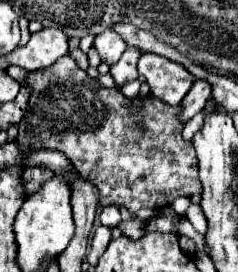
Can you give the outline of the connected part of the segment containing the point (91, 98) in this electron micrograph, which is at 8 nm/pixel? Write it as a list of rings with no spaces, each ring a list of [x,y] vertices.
[[[68,55],[66,57],[60,57],[50,69],[40,69],[40,71],[34,71],[28,75],[26,83],[30,83],[32,87],[32,95],[30,95],[30,105],[26,107],[26,113],[22,117],[22,121],[18,123],[20,131],[18,131],[18,145],[22,151],[28,151],[28,149],[56,149],[56,151],[62,151],[66,153],[66,157],[70,157],[70,161],[76,165],[76,169],[82,173],[82,177],[88,177],[88,181],[92,181],[98,191],[100,191],[100,205],[124,205],[128,207],[132,213],[148,207],[148,209],[164,209],[166,205],[170,205],[176,197],[180,195],[186,195],[186,197],[192,197],[192,195],[200,195],[202,193],[202,183],[200,183],[200,177],[198,177],[198,161],[196,161],[196,151],[194,151],[194,145],[192,141],[184,141],[182,139],[182,129],[184,129],[184,123],[180,121],[180,113],[182,113],[182,105],[168,105],[160,99],[156,99],[154,95],[146,95],[144,99],[142,97],[136,97],[136,99],[128,99],[120,93],[120,89],[106,89],[102,87],[96,79],[90,79],[84,71],[80,71],[74,63],[74,59],[70,59]]]

